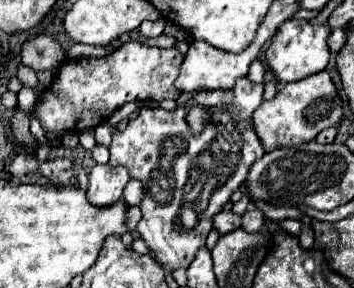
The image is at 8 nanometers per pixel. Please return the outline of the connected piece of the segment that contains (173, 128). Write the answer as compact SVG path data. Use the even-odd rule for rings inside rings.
M241 78L233 90L215 90L215 92L199 92L185 106L177 110L163 108L141 108L137 118L127 124L123 132L113 130L111 150L111 166L125 166L129 176L143 184L145 196L141 206L143 218L137 224L139 236L151 250L151 256L167 270L173 272L177 268L187 268L201 246L205 246L205 238L211 232L211 218L221 210L223 204L229 202L229 196L243 184L249 166L265 154L255 130L253 130L253 112L263 102L263 84L253 84L249 78ZM203 108L211 112L211 116L201 116L207 122L193 128L189 122L189 112Z

